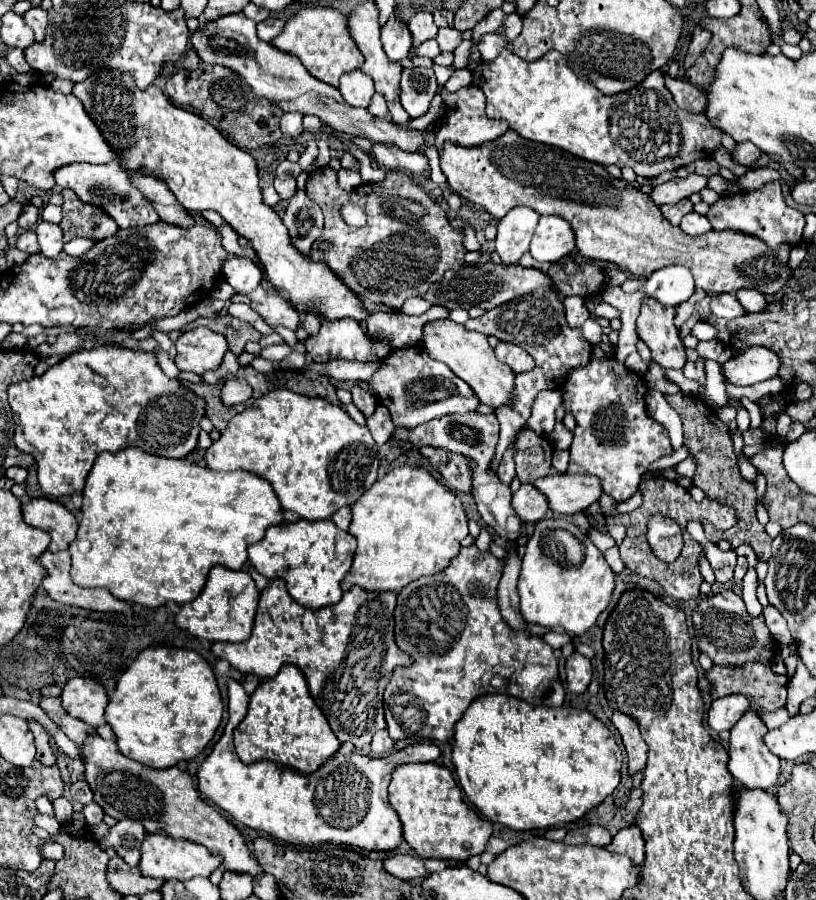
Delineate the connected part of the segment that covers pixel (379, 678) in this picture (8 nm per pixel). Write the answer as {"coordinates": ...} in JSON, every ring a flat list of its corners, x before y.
{"coordinates":[[274,579,262,591,250,639,246,639,242,643,212,643,212,653,220,659,226,659,238,671,254,673,260,679,274,677,284,663,296,665,306,675,310,695,314,697,316,705,322,709,322,713,326,715,336,737,342,743,350,741,350,743,354,743,356,749,362,749,362,747,370,745,376,731,386,729,384,709,382,709,382,693,384,693,386,683,390,681,394,667,410,663,410,657,406,653,402,653,398,649,398,645,394,643,394,617,392,617,394,607,396,607,394,593,364,591,362,587,354,585,350,591,346,591,342,595,340,603,336,603,336,605,322,607,320,611,306,609,290,597,286,583,282,579]]}

